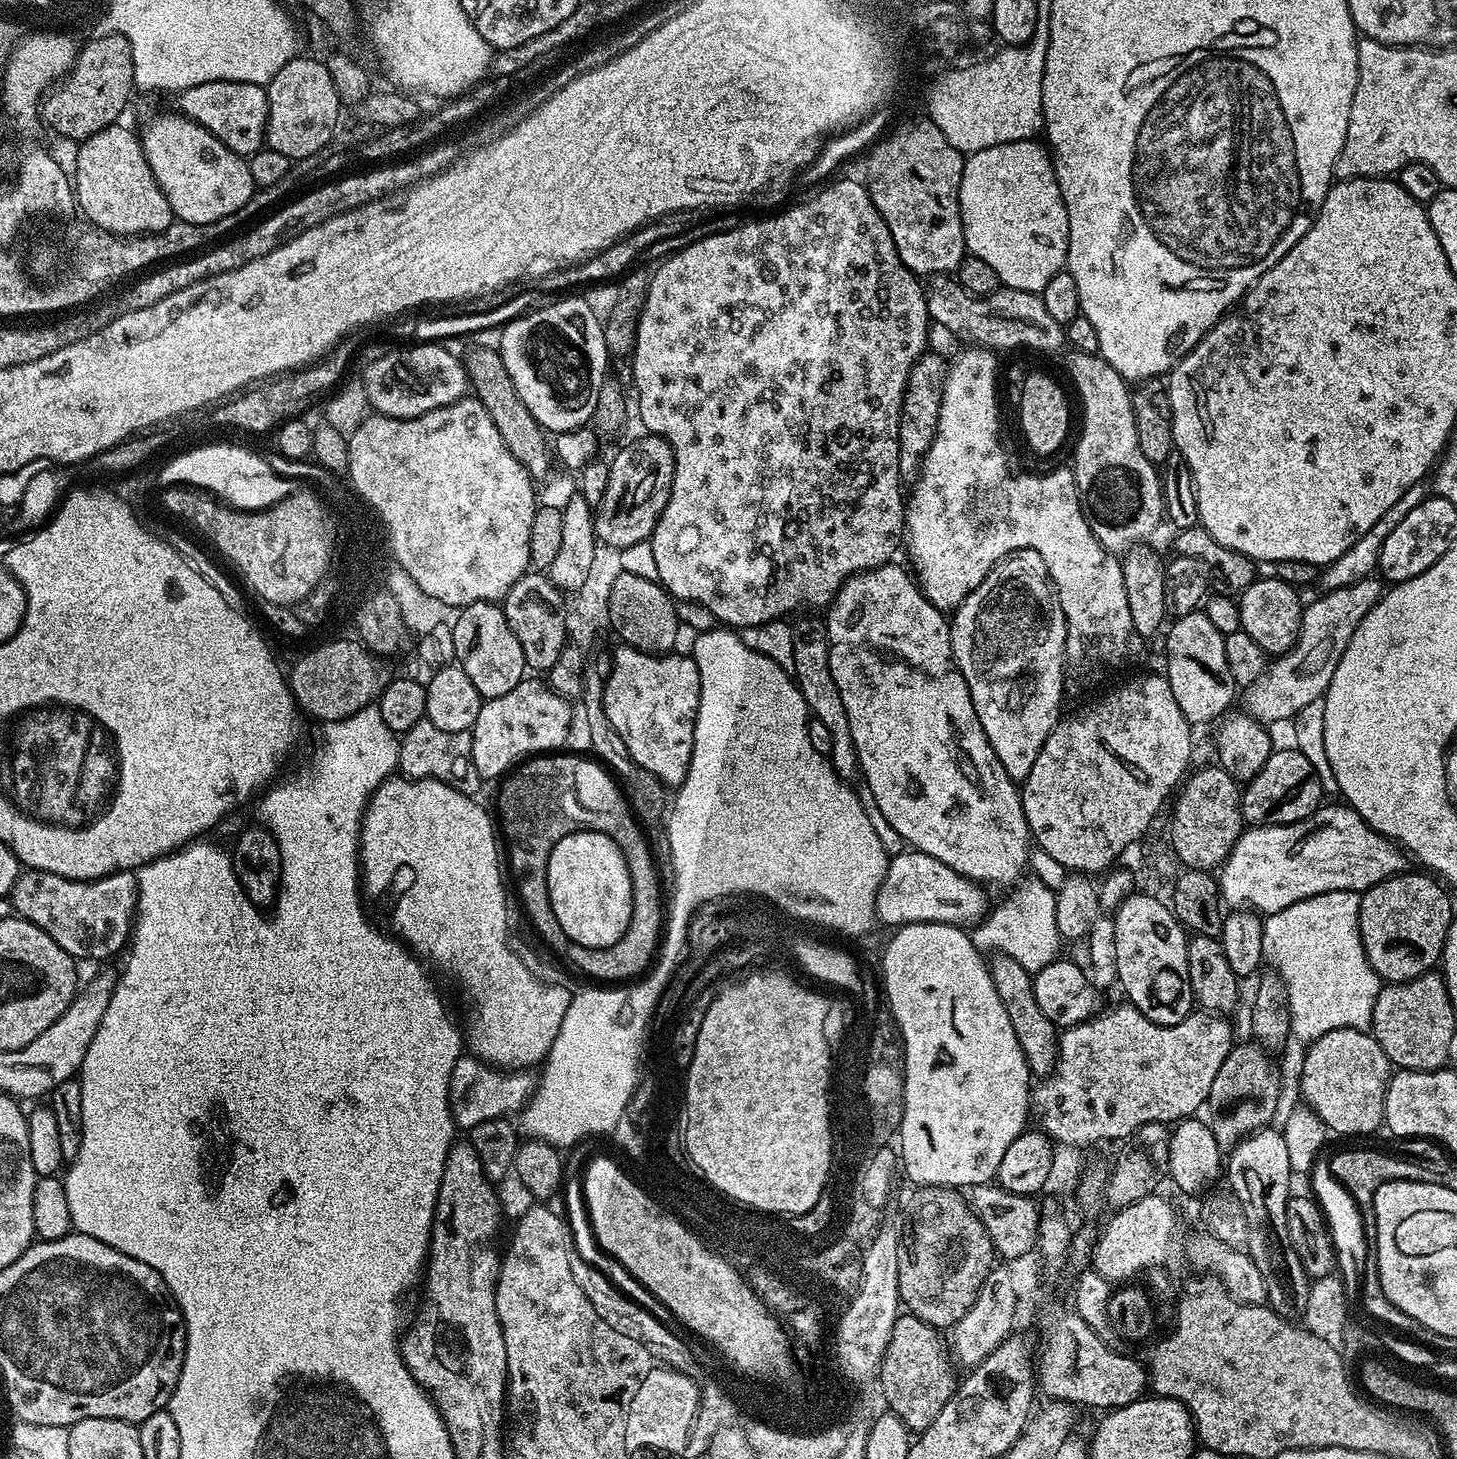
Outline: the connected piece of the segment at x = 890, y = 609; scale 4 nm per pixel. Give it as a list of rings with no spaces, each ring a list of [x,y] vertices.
[[[889,562],[871,568],[869,572],[859,572],[858,575],[851,576],[849,580],[844,581],[827,609],[829,612],[828,620],[826,619],[826,636],[830,650],[830,674],[834,674],[834,686],[838,686],[838,694],[842,694],[846,718],[850,718],[850,735],[854,738],[854,746],[860,759],[863,783],[868,783],[868,788],[872,791],[872,800],[876,803],[881,818],[908,843],[905,845],[911,846],[917,852],[930,854],[930,858],[938,858],[938,862],[946,862],[950,870],[971,880],[989,880],[992,884],[1015,885],[1025,875],[1030,855],[1030,833],[1026,814],[1022,810],[1017,781],[1012,780],[1010,774],[1006,774],[1002,762],[998,762],[998,754],[994,754],[994,746],[990,746],[990,738],[986,738],[986,730],[982,730],[982,722],[978,722],[978,714],[974,710],[966,678],[962,678],[962,674],[956,669],[952,657],[949,617],[924,597],[919,583],[910,575],[909,569],[905,568],[899,568],[896,562]]]

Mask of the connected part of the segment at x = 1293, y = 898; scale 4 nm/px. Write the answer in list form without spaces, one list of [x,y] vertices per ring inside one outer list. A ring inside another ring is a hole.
[[[1325,803],[1305,820],[1293,824],[1252,826],[1241,832],[1230,854],[1218,868],[1221,901],[1232,910],[1271,914],[1286,910],[1286,906],[1294,906],[1294,902],[1302,902],[1306,898],[1314,898],[1327,892],[1362,894],[1384,877],[1399,873],[1402,865],[1396,857],[1397,849],[1380,833],[1375,832],[1347,803],[1339,803]]]

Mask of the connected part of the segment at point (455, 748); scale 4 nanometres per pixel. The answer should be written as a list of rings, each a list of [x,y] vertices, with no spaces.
[[[427,718],[419,720],[417,724],[410,726],[410,730],[406,730],[400,736],[398,768],[409,780],[437,780],[471,797],[482,783],[478,766],[474,766],[471,731],[441,730]]]

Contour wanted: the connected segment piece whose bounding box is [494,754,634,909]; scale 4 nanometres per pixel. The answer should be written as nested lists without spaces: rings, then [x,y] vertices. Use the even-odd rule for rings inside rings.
[[[537,754],[525,759],[499,785],[494,808],[500,811],[498,828],[506,849],[506,868],[512,871],[514,896],[521,909],[528,905],[528,900],[520,900],[524,896],[524,884],[547,884],[544,904],[550,904],[550,854],[562,838],[575,832],[597,832],[617,843],[624,836],[624,820],[634,815],[621,785],[604,764],[584,756],[560,755],[564,754]]]

